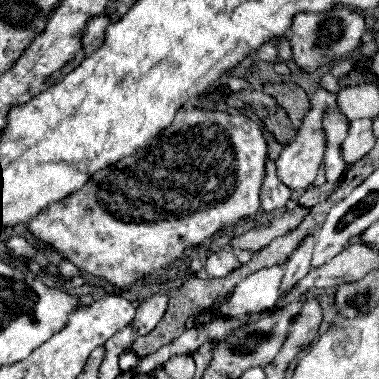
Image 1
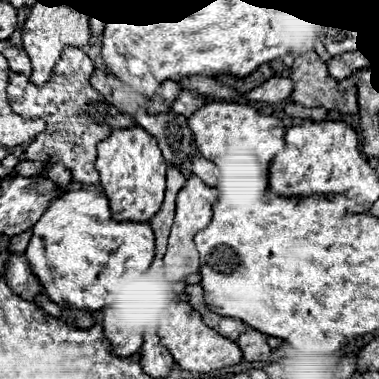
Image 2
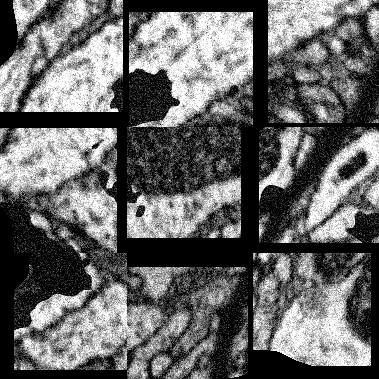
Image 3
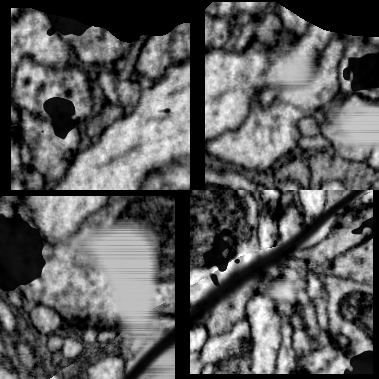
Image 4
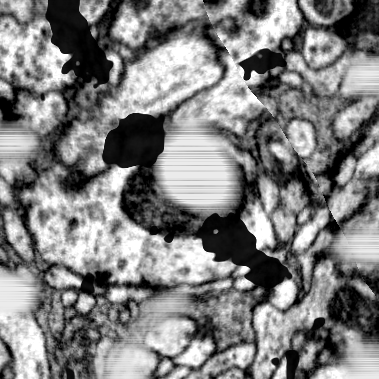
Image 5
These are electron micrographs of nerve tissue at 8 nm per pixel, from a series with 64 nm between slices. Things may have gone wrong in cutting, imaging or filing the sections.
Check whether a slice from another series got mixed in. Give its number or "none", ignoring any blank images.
2

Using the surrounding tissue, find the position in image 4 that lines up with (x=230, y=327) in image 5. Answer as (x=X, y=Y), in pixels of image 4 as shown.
(x=225, y=315)

